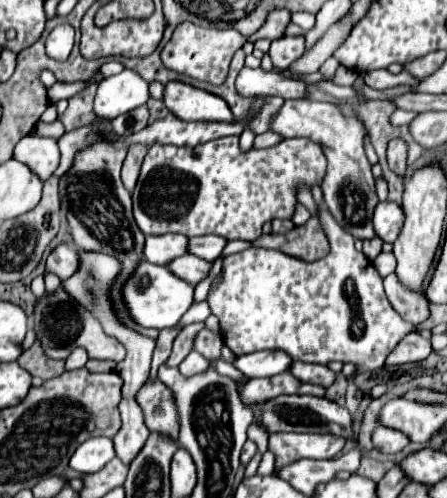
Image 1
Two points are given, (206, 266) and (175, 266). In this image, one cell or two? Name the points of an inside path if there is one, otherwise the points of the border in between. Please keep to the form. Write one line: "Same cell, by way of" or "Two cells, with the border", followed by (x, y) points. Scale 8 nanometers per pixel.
Same cell, by way of (191, 264)

